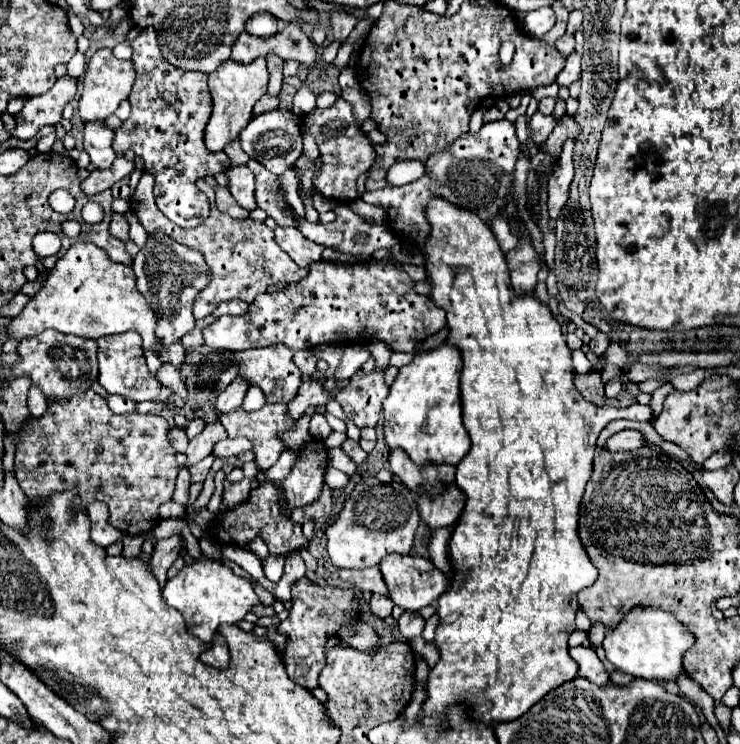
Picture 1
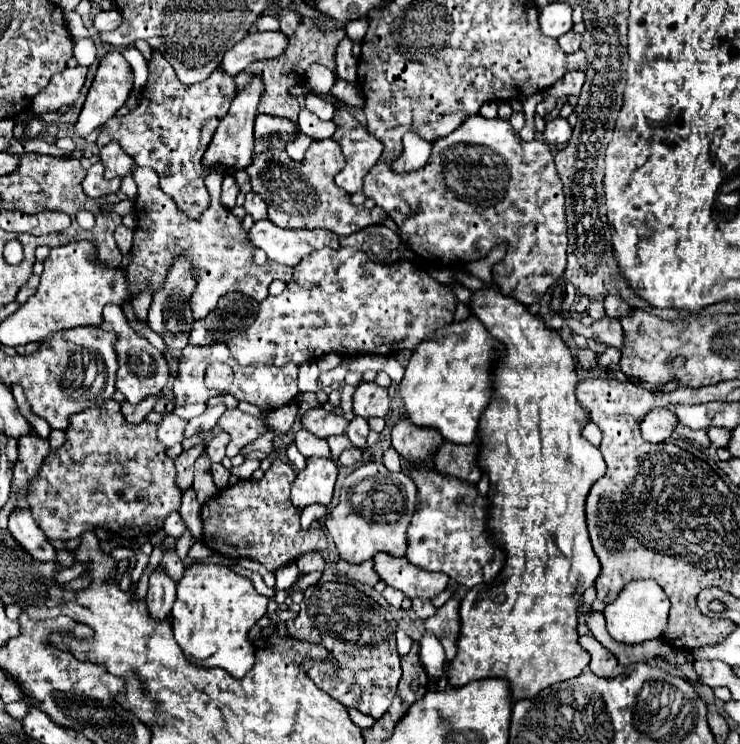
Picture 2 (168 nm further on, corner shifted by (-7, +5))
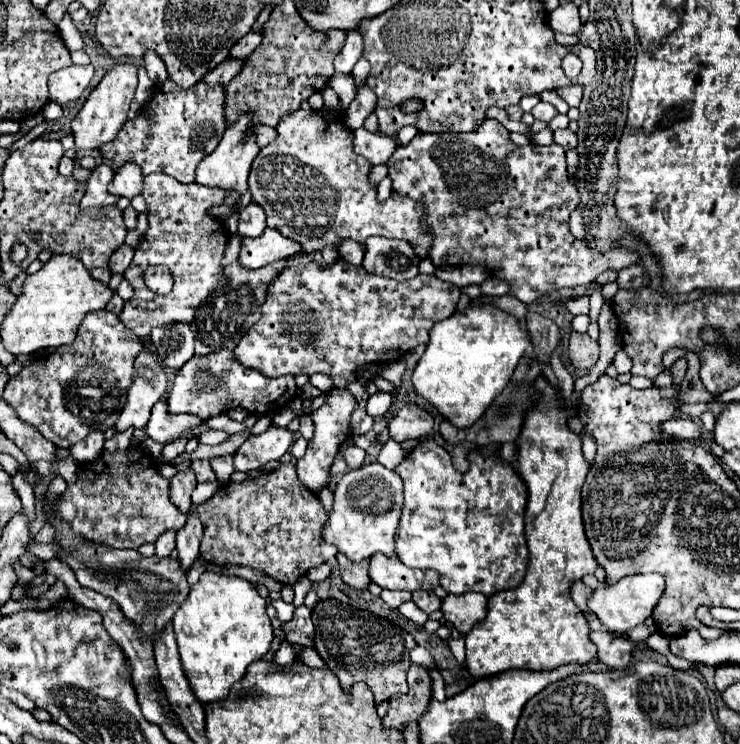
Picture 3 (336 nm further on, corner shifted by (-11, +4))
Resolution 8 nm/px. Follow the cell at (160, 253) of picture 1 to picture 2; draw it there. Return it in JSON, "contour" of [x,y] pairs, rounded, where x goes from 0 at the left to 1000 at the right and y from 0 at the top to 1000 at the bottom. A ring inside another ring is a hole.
{"contour":[[[245,345],[236,348],[236,353],[226,362],[226,375],[220,378],[220,386],[207,397],[207,407],[201,415],[201,440],[220,453],[228,469],[247,469],[255,458],[255,445],[261,437],[261,423],[258,423],[258,391],[264,391],[264,378],[266,370],[261,367],[258,348]]]}

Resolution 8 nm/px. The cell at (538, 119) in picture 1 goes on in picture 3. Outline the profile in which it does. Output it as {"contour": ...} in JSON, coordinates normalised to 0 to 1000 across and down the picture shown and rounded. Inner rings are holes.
{"contour":[[[764,172],[764,175],[750,175],[747,183],[750,183],[750,194],[761,196],[764,202],[772,202],[772,199],[780,196],[780,180],[772,177],[769,172]]]}

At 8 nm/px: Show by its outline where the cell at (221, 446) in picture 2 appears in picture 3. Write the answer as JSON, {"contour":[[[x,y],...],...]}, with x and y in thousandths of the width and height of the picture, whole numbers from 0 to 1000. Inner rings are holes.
{"contour":[[[296,613],[285,618],[285,629],[293,637],[293,648],[307,648],[312,642],[312,637],[318,634],[315,629],[315,616],[312,613]]]}

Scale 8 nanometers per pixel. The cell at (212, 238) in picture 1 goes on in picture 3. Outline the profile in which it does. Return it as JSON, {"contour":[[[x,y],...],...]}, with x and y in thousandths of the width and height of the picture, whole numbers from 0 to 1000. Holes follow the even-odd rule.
{"contour":[[[201,234],[193,242],[193,266],[201,277],[201,309],[193,317],[177,358],[169,366],[169,374],[182,387],[180,401],[174,401],[161,422],[164,433],[180,444],[185,452],[196,454],[212,438],[226,438],[236,433],[258,435],[264,427],[264,414],[280,403],[285,392],[304,384],[301,360],[296,358],[304,331],[307,331],[307,306],[280,288],[282,277],[299,277],[304,258],[296,253],[280,253],[266,245],[245,247],[226,234]],[[204,355],[223,355],[236,374],[234,392],[215,398],[199,390],[193,382],[193,363]]]}

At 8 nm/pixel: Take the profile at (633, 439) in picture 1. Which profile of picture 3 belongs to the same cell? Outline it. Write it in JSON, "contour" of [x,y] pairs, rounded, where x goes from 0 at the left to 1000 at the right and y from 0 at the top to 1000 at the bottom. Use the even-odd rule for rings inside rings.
{"contour":[[[907,562],[899,570],[893,570],[893,578],[904,586],[923,589],[923,591],[942,591],[947,589],[945,573],[934,562]]]}

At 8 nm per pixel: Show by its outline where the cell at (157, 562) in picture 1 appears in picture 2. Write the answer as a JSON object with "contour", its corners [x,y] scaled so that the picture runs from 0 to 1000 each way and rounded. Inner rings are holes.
{"contour":[[[209,765],[204,770],[201,794],[199,794],[196,808],[199,808],[204,827],[212,832],[231,824],[231,816],[236,808],[236,781],[220,765]]]}

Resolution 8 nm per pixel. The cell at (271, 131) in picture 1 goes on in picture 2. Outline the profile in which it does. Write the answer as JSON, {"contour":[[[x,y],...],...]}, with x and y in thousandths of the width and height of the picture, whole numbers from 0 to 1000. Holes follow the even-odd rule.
{"contour":[[[347,155],[345,160],[345,206],[385,203],[404,181],[404,168],[391,160],[377,160],[369,155]]]}

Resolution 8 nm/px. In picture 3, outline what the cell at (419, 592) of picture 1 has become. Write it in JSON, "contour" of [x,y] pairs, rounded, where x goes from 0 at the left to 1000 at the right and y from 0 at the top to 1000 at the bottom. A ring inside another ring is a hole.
{"contour":[[[507,745],[499,758],[499,777],[523,793],[585,793],[593,785],[588,766],[558,766],[550,763],[536,747]]]}

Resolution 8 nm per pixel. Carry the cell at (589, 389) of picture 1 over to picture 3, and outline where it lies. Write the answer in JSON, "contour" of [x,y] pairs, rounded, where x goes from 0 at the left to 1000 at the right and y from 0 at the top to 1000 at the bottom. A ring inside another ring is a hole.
{"contour":[[[772,446],[769,454],[769,484],[777,495],[799,495],[809,481],[809,460],[799,457],[796,449]]]}

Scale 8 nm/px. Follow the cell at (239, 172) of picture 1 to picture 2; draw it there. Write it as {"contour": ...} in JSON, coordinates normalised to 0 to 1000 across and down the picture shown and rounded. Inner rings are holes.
{"contour":[[[336,257],[336,259],[331,262],[331,276],[328,276],[328,278],[334,281],[336,289],[342,289],[345,297],[361,292],[361,276],[355,273],[355,265],[345,262],[345,257]]]}

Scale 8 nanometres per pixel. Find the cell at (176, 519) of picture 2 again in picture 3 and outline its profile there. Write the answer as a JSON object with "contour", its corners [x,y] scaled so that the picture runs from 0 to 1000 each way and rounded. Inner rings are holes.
{"contour":[[[226,712],[215,720],[215,726],[209,728],[209,747],[212,750],[223,750],[236,739],[236,715]]]}

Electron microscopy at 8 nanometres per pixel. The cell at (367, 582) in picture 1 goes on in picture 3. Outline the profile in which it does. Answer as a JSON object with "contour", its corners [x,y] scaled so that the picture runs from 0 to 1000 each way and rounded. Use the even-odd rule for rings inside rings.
{"contour":[[[461,742],[455,745],[455,758],[458,758],[458,769],[461,769],[461,777],[469,788],[474,790],[488,790],[493,793],[499,788],[499,772],[496,772],[496,763],[499,763],[499,753],[491,753],[485,758],[469,753],[469,747],[464,747]]]}

